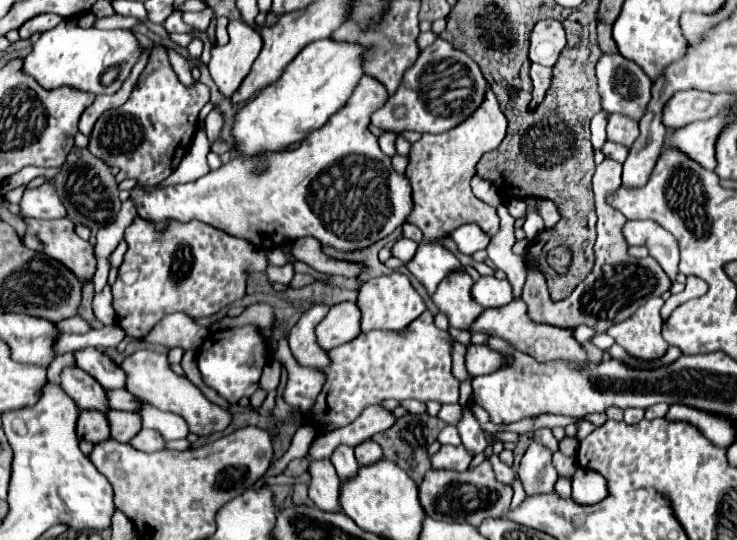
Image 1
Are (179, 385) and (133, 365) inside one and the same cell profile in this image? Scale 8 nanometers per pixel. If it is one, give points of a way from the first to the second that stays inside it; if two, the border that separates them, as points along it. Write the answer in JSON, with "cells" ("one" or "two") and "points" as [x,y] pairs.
{"cells":"one","points":[[154,386]]}

